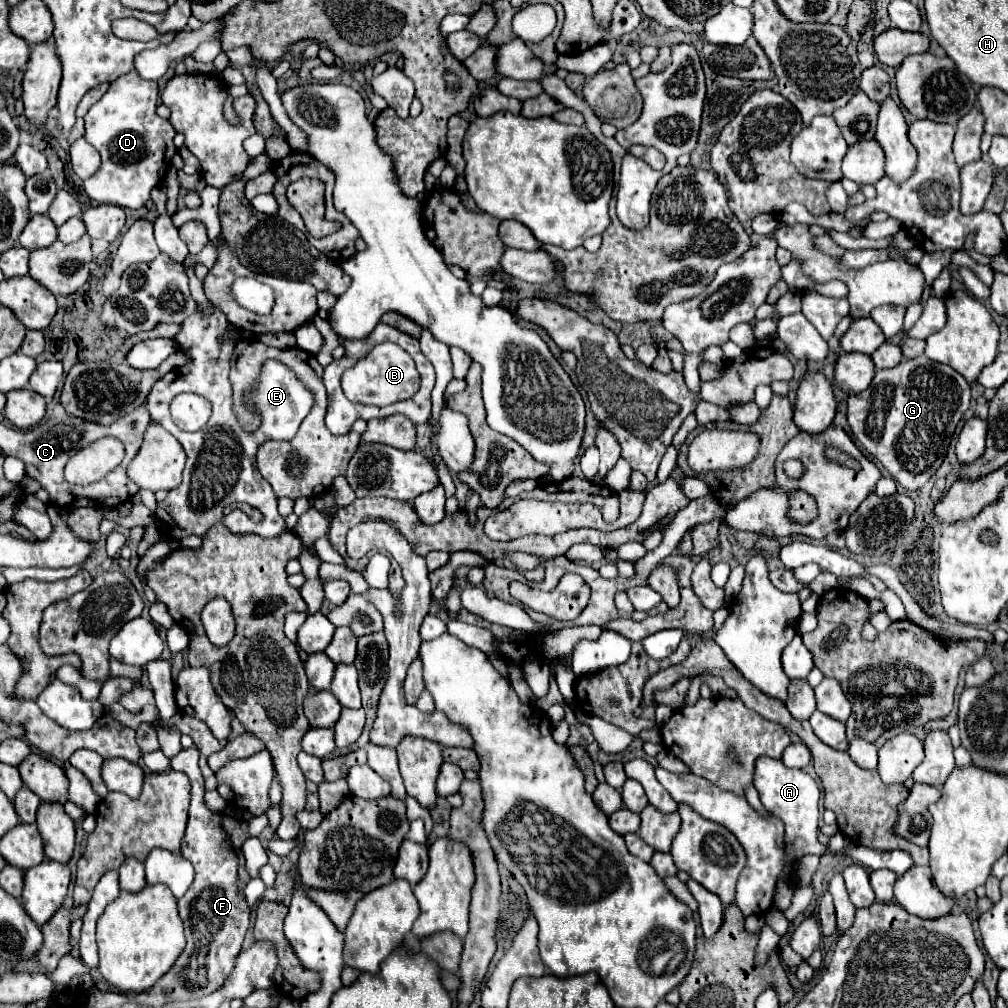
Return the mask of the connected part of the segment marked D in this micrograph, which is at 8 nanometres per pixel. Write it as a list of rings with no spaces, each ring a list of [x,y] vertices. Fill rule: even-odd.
[[[128,72],[114,80],[108,88],[108,92],[102,96],[100,102],[96,102],[88,114],[84,116],[86,122],[86,140],[100,152],[102,164],[92,178],[84,180],[84,190],[88,198],[96,200],[98,204],[114,204],[120,208],[142,208],[150,200],[150,190],[158,186],[158,182],[164,180],[166,168],[170,166],[168,152],[174,152],[174,130],[172,124],[156,114],[156,102],[158,102],[158,84],[140,78],[136,72]]]

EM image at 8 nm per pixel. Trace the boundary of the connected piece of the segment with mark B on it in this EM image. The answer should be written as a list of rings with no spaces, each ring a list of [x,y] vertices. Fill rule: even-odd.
[[[382,342],[380,346],[374,346],[374,350],[362,358],[352,370],[348,370],[342,376],[342,390],[348,400],[360,402],[360,404],[376,404],[386,406],[398,400],[412,398],[420,386],[420,376],[416,370],[416,364],[412,362],[410,354],[392,342]]]

